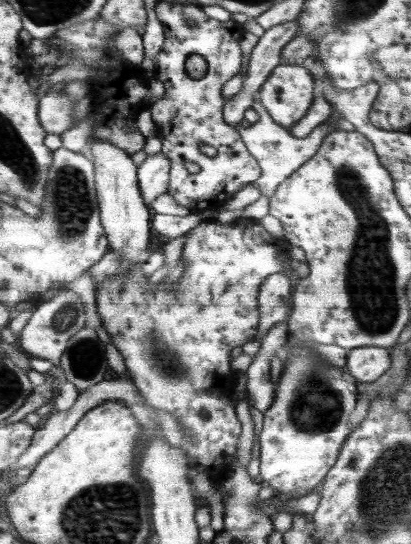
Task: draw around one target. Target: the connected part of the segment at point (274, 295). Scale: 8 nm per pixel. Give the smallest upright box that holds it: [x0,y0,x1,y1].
[242,273,292,355]

